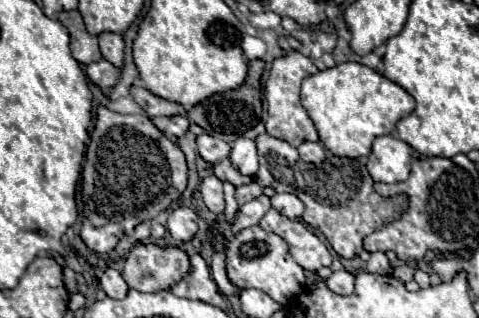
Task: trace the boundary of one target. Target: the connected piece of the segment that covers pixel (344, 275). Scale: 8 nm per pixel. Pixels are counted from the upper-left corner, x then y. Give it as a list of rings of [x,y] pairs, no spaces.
[[[345,269],[341,271],[335,271],[329,279],[327,279],[327,285],[331,291],[339,293],[339,295],[351,295],[353,293],[353,275]]]

